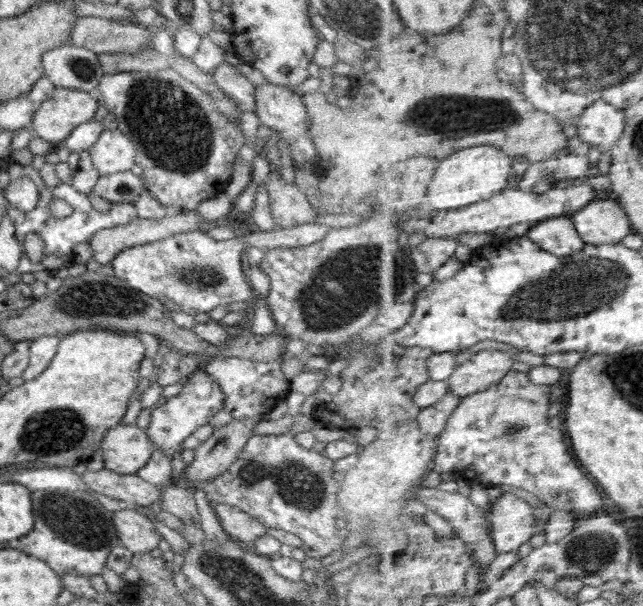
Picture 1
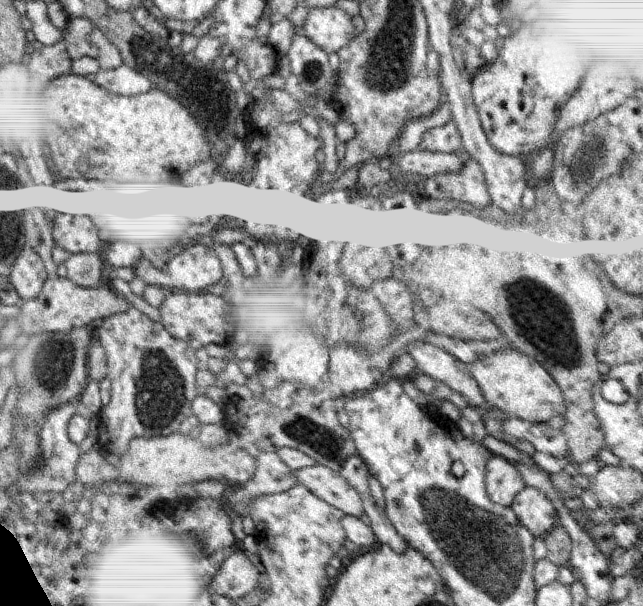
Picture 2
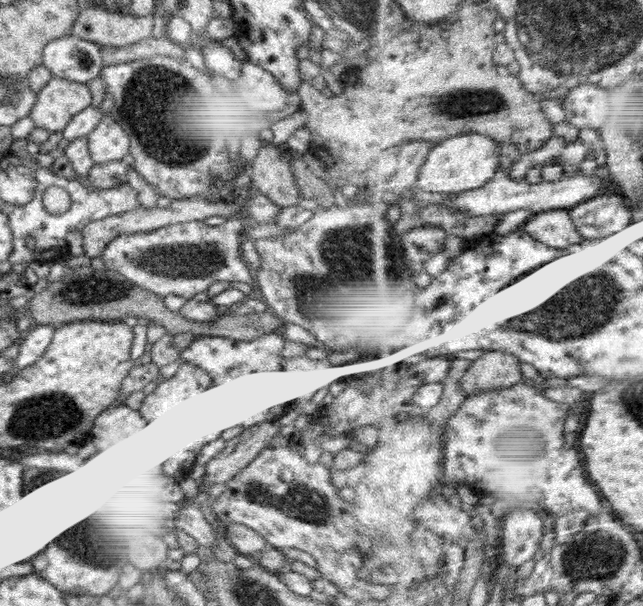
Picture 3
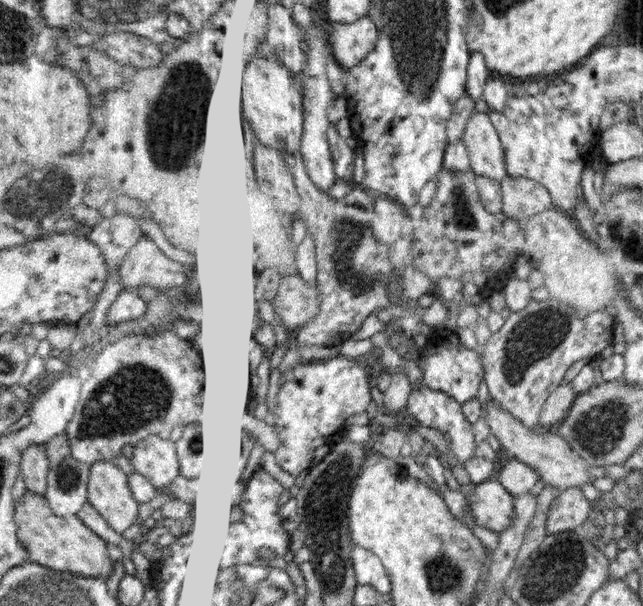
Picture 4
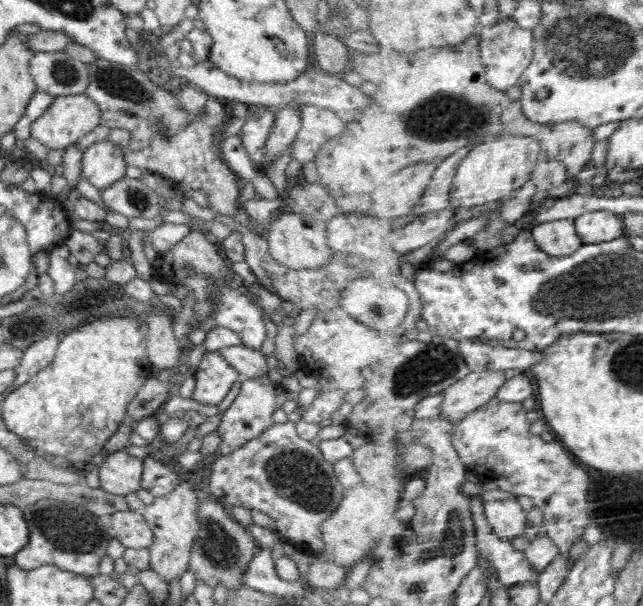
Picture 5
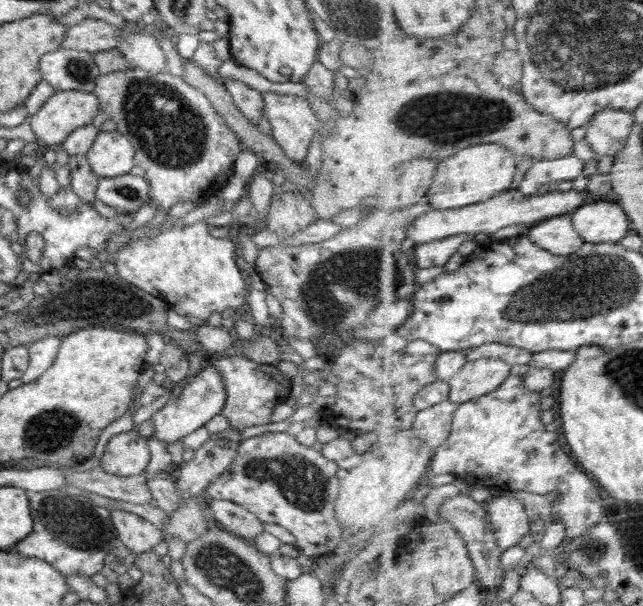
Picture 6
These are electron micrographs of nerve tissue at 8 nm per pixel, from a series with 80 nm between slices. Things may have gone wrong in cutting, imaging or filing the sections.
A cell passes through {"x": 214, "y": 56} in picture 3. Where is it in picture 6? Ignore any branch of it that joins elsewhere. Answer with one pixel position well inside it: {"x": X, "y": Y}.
{"x": 247, "y": 99}

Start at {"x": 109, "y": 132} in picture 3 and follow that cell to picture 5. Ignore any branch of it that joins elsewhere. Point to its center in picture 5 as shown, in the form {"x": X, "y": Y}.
{"x": 104, "y": 163}

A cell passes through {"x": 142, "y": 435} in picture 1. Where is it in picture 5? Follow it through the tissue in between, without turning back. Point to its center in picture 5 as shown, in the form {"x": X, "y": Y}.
{"x": 121, "y": 475}

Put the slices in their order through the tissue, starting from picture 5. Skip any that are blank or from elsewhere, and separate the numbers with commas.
5, 2, 4, 6, 1, 3

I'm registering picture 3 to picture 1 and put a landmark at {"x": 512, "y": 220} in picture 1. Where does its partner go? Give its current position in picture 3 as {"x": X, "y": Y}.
{"x": 507, "y": 210}

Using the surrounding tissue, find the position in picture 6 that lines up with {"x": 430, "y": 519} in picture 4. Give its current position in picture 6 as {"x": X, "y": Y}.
{"x": 101, "y": 406}

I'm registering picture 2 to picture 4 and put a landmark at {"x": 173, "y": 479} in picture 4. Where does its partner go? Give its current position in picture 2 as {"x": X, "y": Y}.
{"x": 309, "y": 24}

